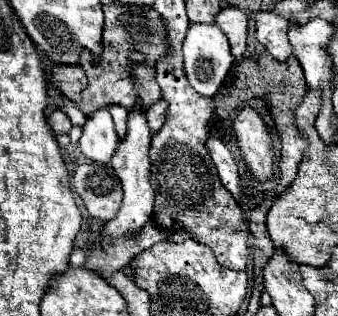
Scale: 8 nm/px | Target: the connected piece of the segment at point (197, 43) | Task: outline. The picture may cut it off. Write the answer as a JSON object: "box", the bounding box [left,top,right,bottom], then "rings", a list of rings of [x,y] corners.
{"box":[182,24,234,96],"rings":[[[190,24],[182,44],[182,54],[184,54],[184,72],[188,76],[190,86],[202,96],[214,96],[234,62],[226,34],[216,24]]]}

